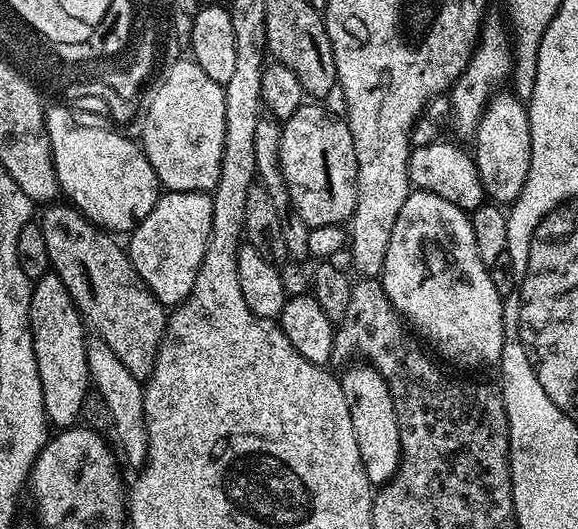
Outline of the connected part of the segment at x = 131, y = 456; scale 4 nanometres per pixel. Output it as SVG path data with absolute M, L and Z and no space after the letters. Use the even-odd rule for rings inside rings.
M93 336L88 339L86 361L89 364L90 381L94 389L96 386L113 420L115 436L123 456L133 470L138 470L147 463L148 456L148 432L144 418L144 385L135 375L125 369L113 350L110 350L99 337Z

